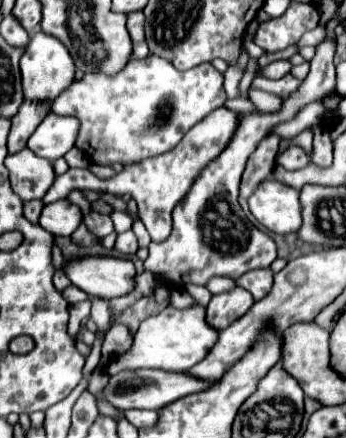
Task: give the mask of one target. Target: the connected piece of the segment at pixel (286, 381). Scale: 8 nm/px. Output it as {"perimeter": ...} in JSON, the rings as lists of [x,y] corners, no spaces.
{"perimeter":[[[279,360],[257,384],[257,390],[241,404],[239,412],[247,412],[249,408],[253,408],[253,404],[261,404],[265,400],[273,400],[273,398],[285,398],[295,406],[295,416],[303,414],[303,388],[301,384],[289,376],[283,370],[283,362]]]}

